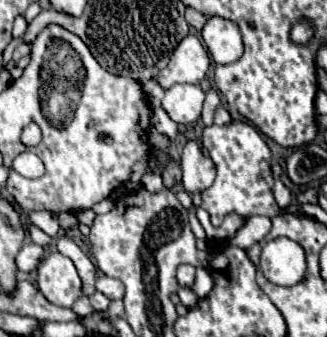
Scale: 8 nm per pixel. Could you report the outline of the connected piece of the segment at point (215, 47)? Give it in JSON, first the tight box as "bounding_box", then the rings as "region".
{"bounding_box":[202,17,242,65],"region":[[[212,17],[212,21],[206,21],[202,29],[202,39],[210,51],[210,57],[218,65],[228,65],[242,57],[242,37],[232,21]]]}

